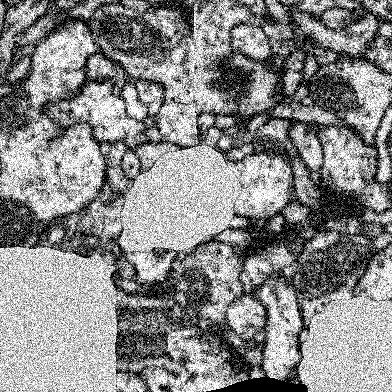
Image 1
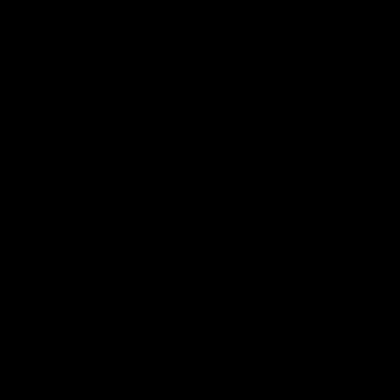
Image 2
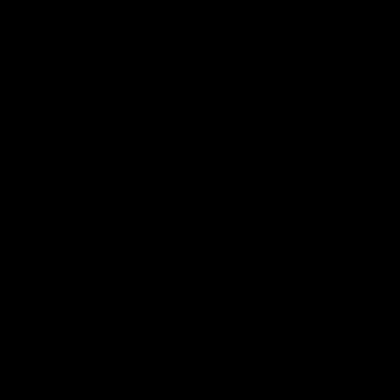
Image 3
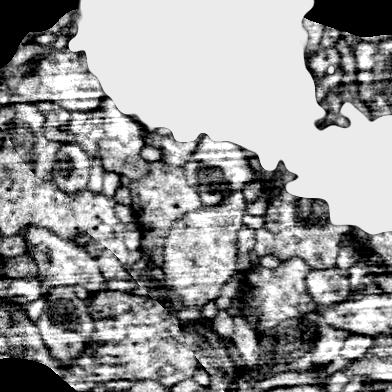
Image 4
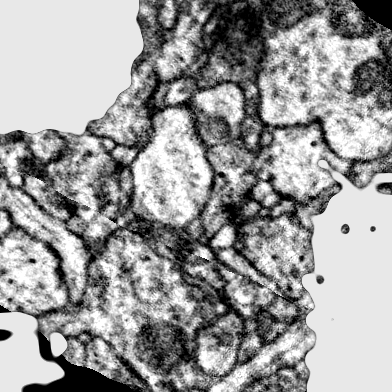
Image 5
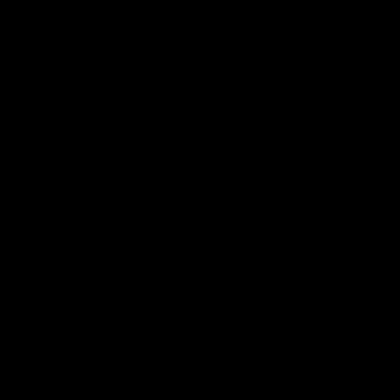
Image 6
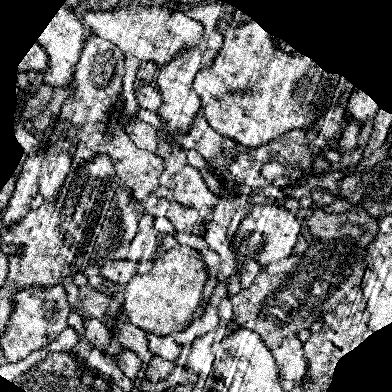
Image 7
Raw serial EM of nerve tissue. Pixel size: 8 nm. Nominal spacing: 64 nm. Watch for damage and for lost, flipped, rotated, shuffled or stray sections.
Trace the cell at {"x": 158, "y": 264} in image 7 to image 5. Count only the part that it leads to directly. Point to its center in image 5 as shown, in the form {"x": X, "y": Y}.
{"x": 171, "y": 178}

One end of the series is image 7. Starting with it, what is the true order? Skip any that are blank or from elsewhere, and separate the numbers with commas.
7, 1, 4, 5

